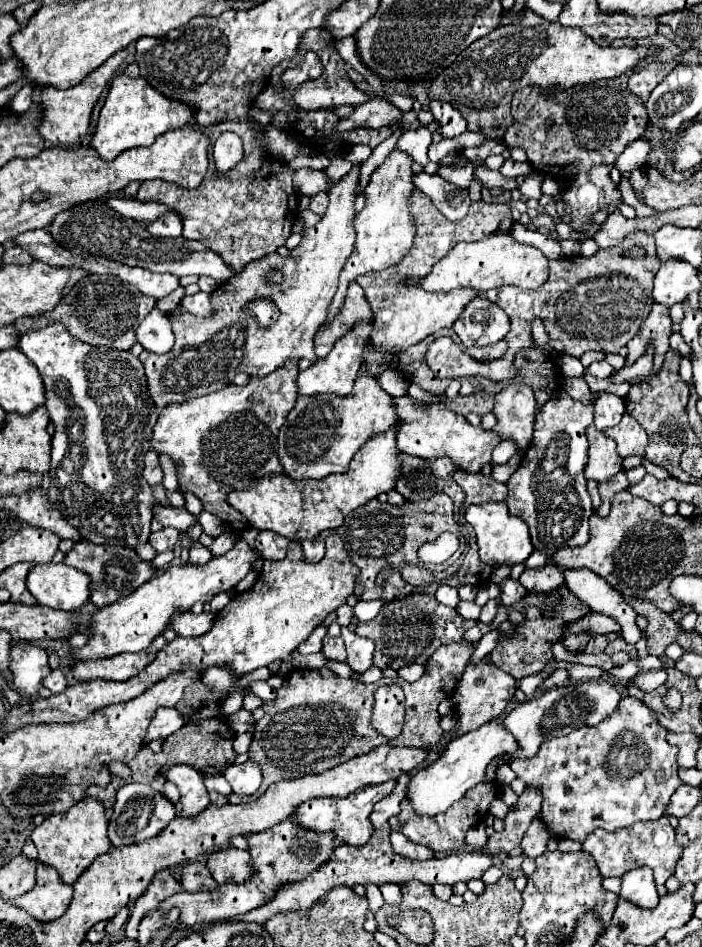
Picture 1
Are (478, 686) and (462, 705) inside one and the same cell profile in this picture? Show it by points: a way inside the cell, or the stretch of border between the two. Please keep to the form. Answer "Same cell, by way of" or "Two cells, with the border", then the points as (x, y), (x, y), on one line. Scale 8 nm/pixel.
Same cell, by way of (472, 699)

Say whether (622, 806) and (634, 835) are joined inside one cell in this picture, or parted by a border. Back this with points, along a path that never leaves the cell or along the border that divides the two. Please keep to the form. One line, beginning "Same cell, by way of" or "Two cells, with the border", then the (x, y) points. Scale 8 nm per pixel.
Two cells, with the border (582, 843), (595, 830), (603, 829), (613, 833), (640, 821), (646, 822), (661, 819), (661, 816), (668, 812)

